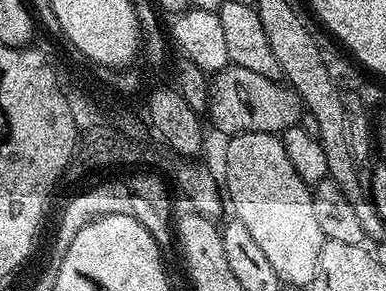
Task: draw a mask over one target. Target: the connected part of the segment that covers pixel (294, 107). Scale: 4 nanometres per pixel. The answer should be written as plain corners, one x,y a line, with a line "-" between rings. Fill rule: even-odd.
225,65
216,76
213,75
209,83
207,115
210,116
211,125
220,131
224,131
229,136
252,133
260,131
263,134
279,135
290,127
297,125
304,113
304,105
301,98
290,86
285,83
278,84
277,79
258,72
253,72
250,68
242,68
240,65

